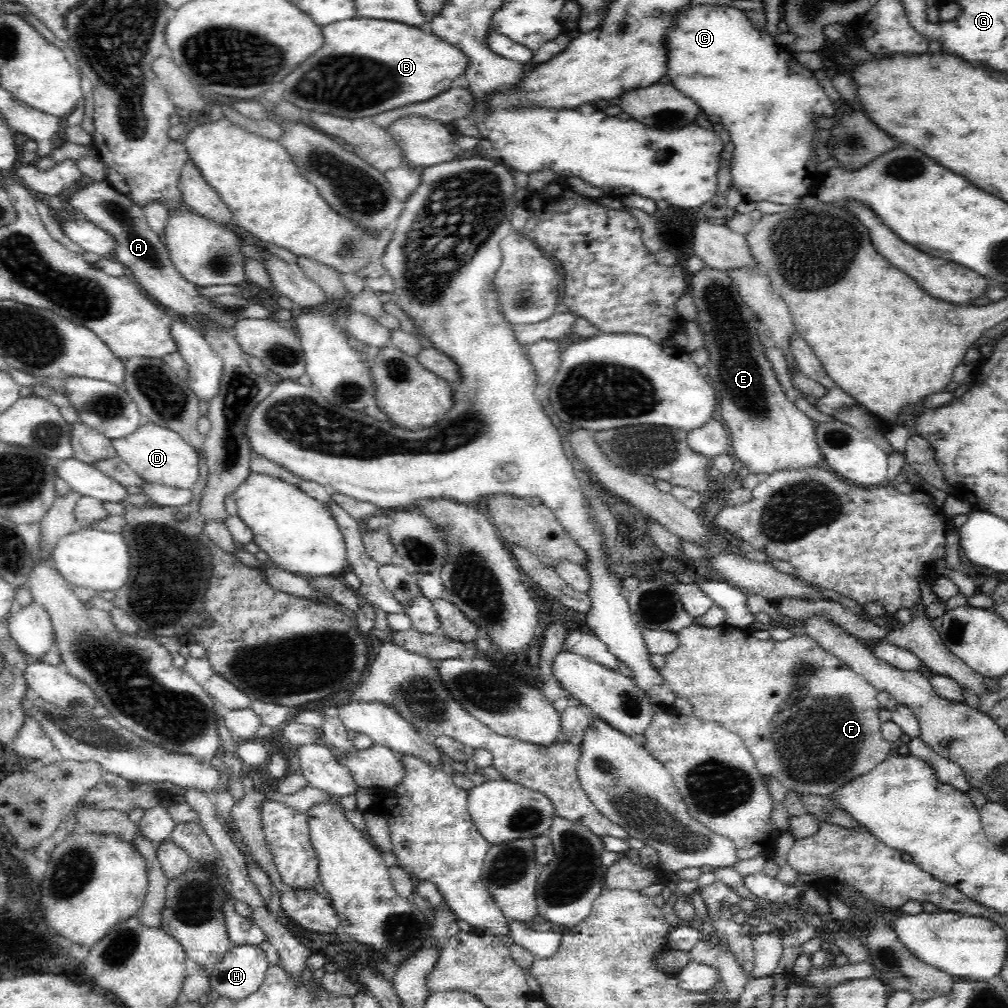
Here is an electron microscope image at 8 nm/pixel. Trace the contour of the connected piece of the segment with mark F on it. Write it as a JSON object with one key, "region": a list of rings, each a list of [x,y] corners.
{"region":[[[724,622],[714,628],[698,626],[692,623],[676,633],[678,646],[674,652],[665,656],[665,665],[659,670],[662,681],[674,695],[686,699],[692,705],[693,716],[699,720],[717,721],[730,732],[737,733],[745,742],[746,749],[753,757],[758,771],[762,776],[771,774],[777,778],[788,790],[794,790],[799,794],[820,795],[826,798],[833,798],[836,792],[853,780],[860,779],[861,776],[868,775],[870,771],[878,767],[878,764],[887,760],[890,755],[892,745],[886,741],[881,734],[879,713],[882,710],[878,703],[879,692],[871,686],[865,678],[854,673],[852,669],[839,658],[828,654],[822,650],[811,638],[805,635],[793,635],[787,640],[774,642],[774,639],[760,640],[752,636],[747,630],[739,629]]]}

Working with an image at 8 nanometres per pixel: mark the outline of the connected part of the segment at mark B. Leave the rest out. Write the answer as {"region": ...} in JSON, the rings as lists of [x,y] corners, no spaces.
{"region":[[[356,17],[327,24],[321,27],[321,33],[324,40],[322,48],[303,60],[283,80],[286,90],[283,100],[324,115],[354,120],[381,112],[394,112],[394,108],[400,109],[400,106],[412,102],[426,102],[462,82],[463,69],[467,65],[467,56],[463,52],[439,39],[433,32],[409,24]]]}

